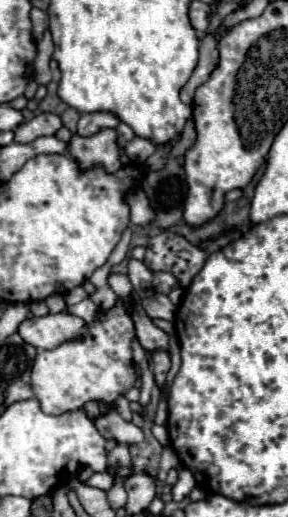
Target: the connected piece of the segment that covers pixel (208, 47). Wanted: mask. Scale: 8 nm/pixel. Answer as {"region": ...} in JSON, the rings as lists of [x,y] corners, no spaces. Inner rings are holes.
{"region":[[[210,32],[202,38],[200,42],[200,62],[198,62],[198,68],[194,70],[194,74],[190,76],[188,84],[182,88],[180,92],[180,98],[184,104],[192,104],[192,98],[194,98],[194,90],[204,84],[210,74],[216,70],[218,66],[218,32]]]}

